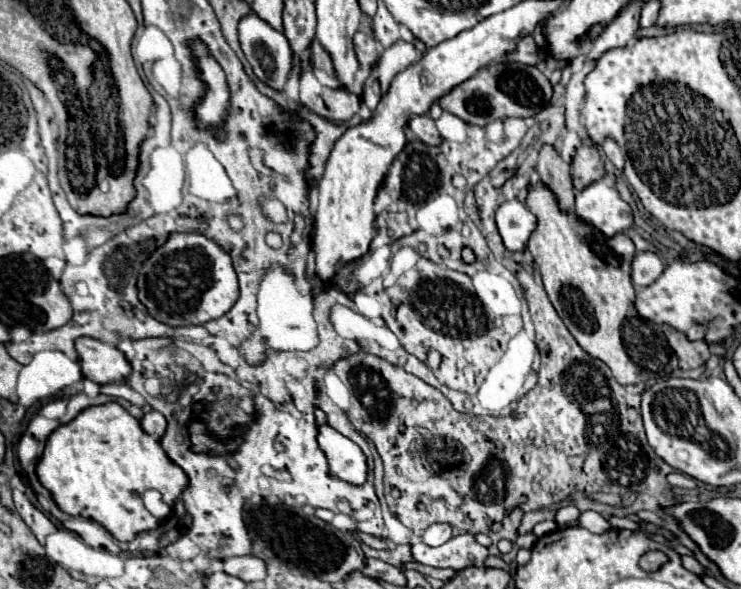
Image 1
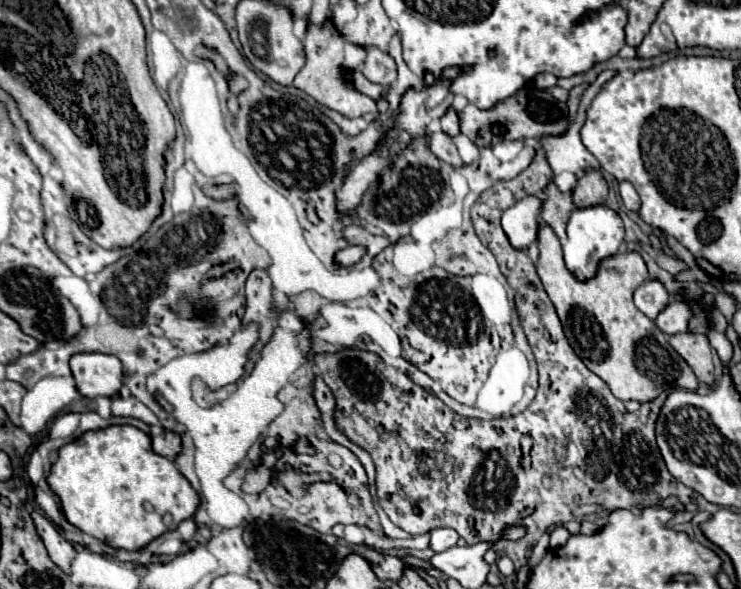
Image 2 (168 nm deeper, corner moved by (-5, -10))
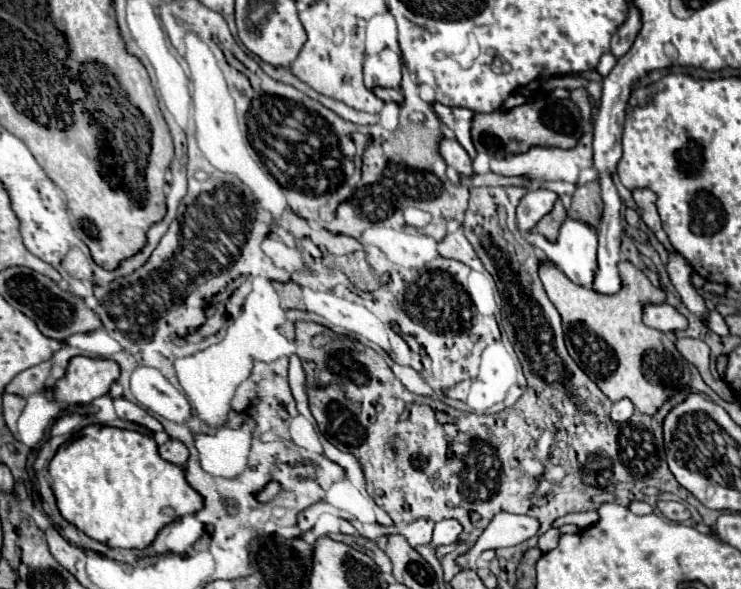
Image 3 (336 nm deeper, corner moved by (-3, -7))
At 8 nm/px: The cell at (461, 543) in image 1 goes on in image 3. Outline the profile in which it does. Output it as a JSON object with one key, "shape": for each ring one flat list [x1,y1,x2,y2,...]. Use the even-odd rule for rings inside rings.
{"shape":[[498,513,486,531,480,535,476,545,458,557,458,563,464,569,478,569,478,557,486,549,500,549,524,543,526,539,534,537,540,529,540,521,528,515,512,515,512,513]]}

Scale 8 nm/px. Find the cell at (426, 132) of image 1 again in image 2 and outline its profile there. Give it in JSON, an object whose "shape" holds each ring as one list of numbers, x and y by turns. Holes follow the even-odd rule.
{"shape":[[432,132,428,134,428,146,430,150,444,162,448,162,450,166,462,166,462,158,458,156,458,150,452,142,452,138,444,132]]}

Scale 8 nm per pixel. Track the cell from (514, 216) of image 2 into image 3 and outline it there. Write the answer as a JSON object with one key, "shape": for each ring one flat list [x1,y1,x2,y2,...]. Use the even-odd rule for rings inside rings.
{"shape":[[536,189,536,191,526,193,518,205,518,211,516,211,518,229,522,233,534,229,534,225,544,215,548,215,548,211,552,211,552,205,556,199,558,199,558,195,554,191,548,191,548,189]]}

